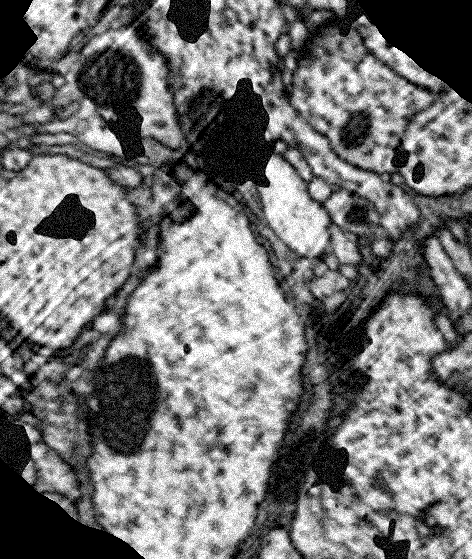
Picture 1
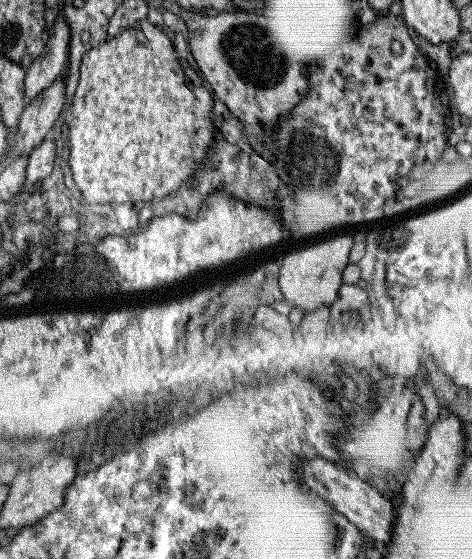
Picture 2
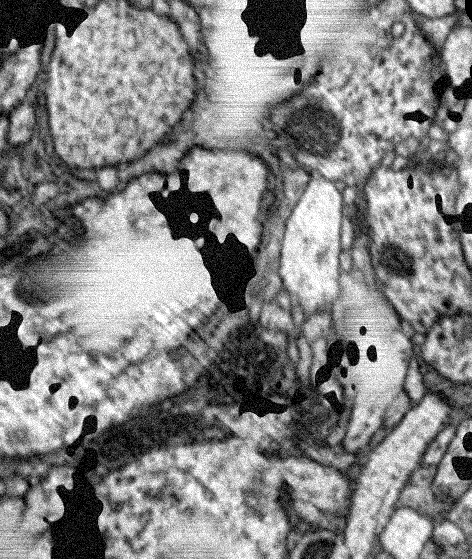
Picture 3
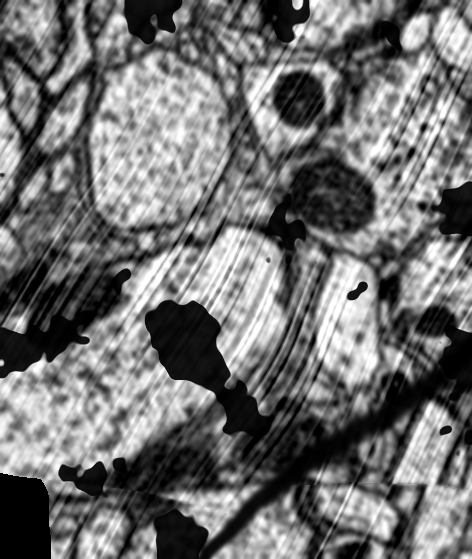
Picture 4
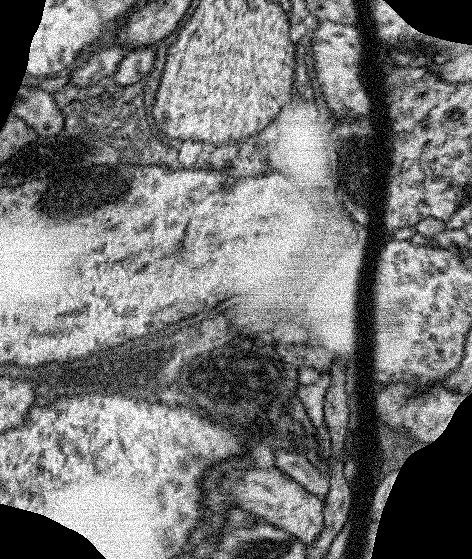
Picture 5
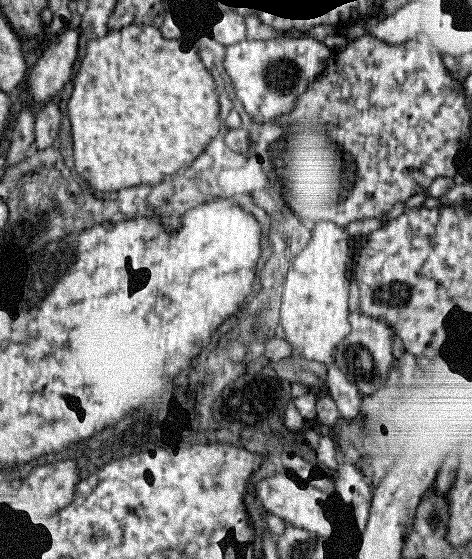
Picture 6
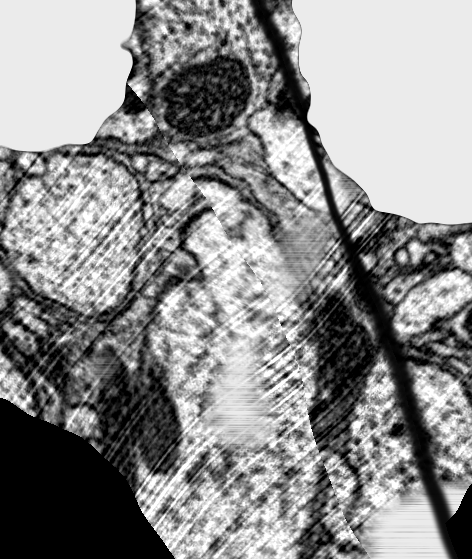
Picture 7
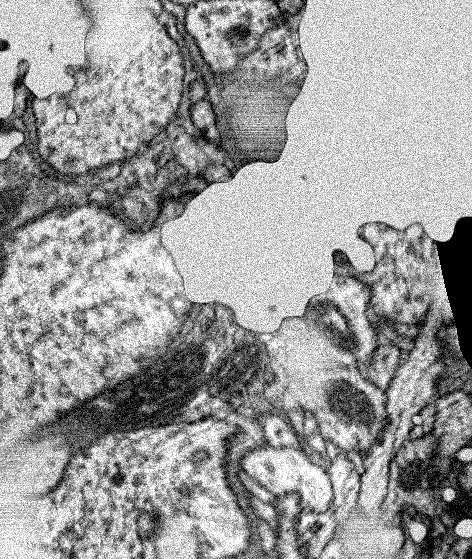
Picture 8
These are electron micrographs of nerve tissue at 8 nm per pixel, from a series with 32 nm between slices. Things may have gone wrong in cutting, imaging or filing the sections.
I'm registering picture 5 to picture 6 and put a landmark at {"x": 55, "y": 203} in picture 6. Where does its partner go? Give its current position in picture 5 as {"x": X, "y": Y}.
{"x": 119, "y": 134}

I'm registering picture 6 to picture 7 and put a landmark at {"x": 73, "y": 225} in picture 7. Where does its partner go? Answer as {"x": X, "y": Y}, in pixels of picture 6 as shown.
{"x": 144, "y": 95}

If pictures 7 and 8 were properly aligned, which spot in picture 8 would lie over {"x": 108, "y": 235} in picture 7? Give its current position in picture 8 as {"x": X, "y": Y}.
{"x": 118, "y": 115}

